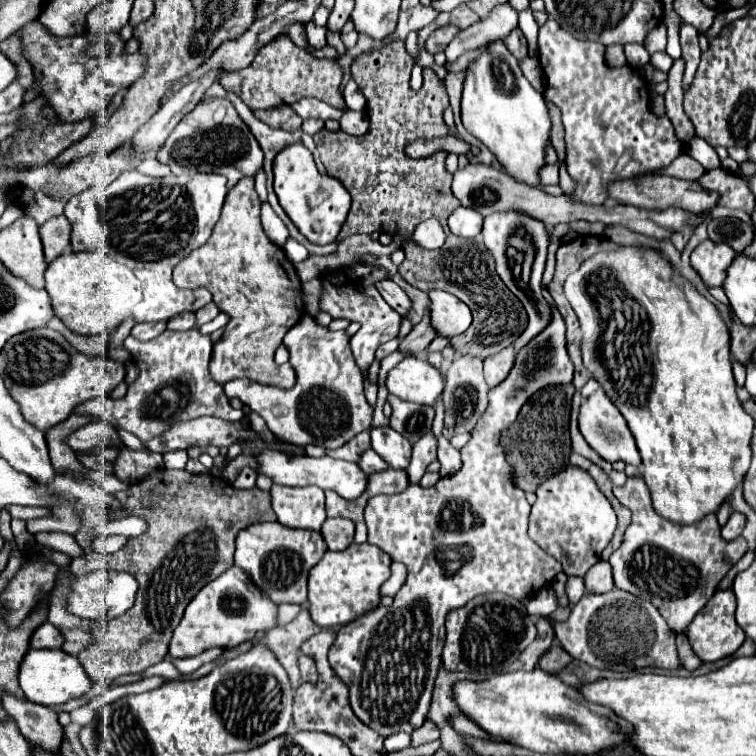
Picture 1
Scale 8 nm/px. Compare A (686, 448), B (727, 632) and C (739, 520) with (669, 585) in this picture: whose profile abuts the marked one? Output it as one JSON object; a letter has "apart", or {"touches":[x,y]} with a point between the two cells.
{"A":{"touches":[666,517]},"B":{"touches":[701,610]},"C":{"touches":[728,539]}}

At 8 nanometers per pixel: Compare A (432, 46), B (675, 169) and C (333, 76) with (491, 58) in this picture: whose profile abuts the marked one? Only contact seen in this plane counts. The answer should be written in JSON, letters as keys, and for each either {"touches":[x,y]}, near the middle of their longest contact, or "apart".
{"A":"apart","B":"apart","C":"apart"}

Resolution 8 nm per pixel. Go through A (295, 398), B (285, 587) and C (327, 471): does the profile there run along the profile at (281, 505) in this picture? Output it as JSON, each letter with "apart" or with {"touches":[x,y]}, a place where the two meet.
{"A":"apart","B":{"touches":[296,527]},"C":{"touches":[300,486]}}

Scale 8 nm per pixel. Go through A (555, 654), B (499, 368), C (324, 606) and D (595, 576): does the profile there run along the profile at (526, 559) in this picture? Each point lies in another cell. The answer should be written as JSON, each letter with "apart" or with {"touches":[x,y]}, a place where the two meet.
{"A":"apart","B":{"touches":[508,373]},"C":{"touches":[358,617]},"D":"apart"}

